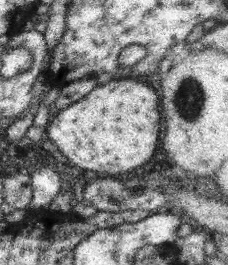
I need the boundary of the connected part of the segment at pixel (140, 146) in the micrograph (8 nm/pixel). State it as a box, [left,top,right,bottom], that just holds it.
[45,77,159,175]

